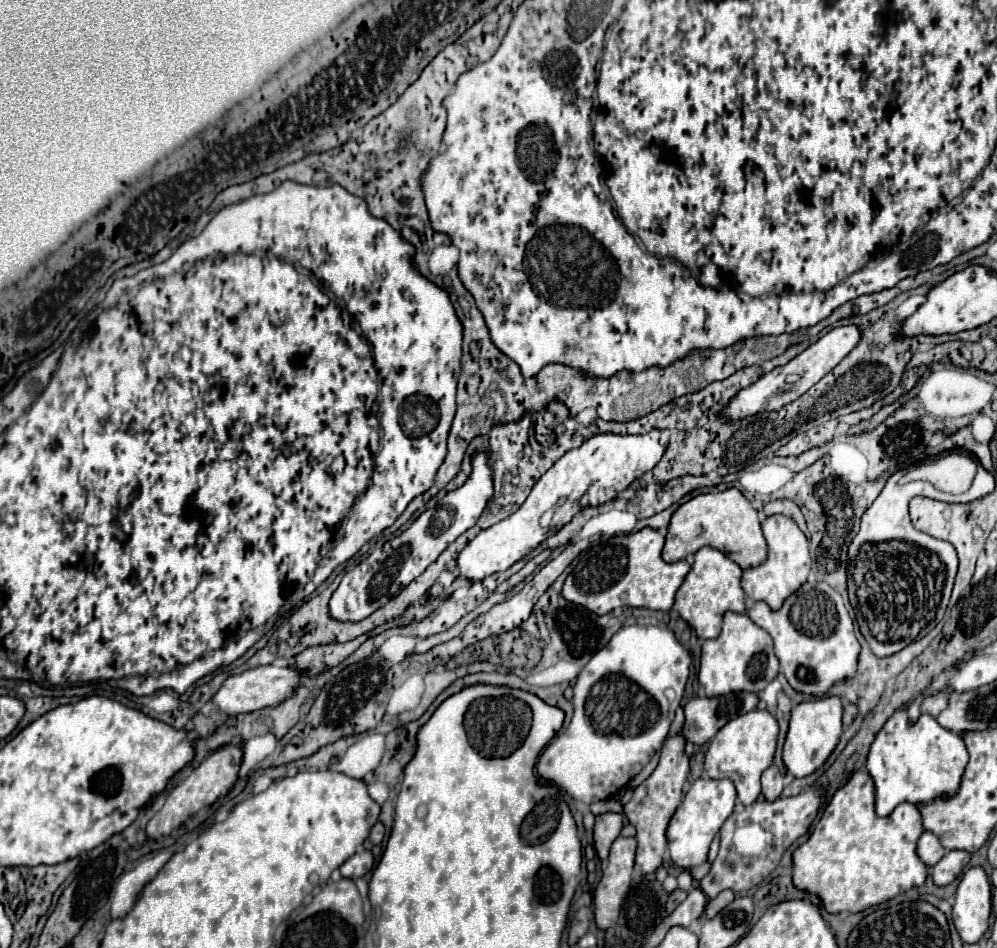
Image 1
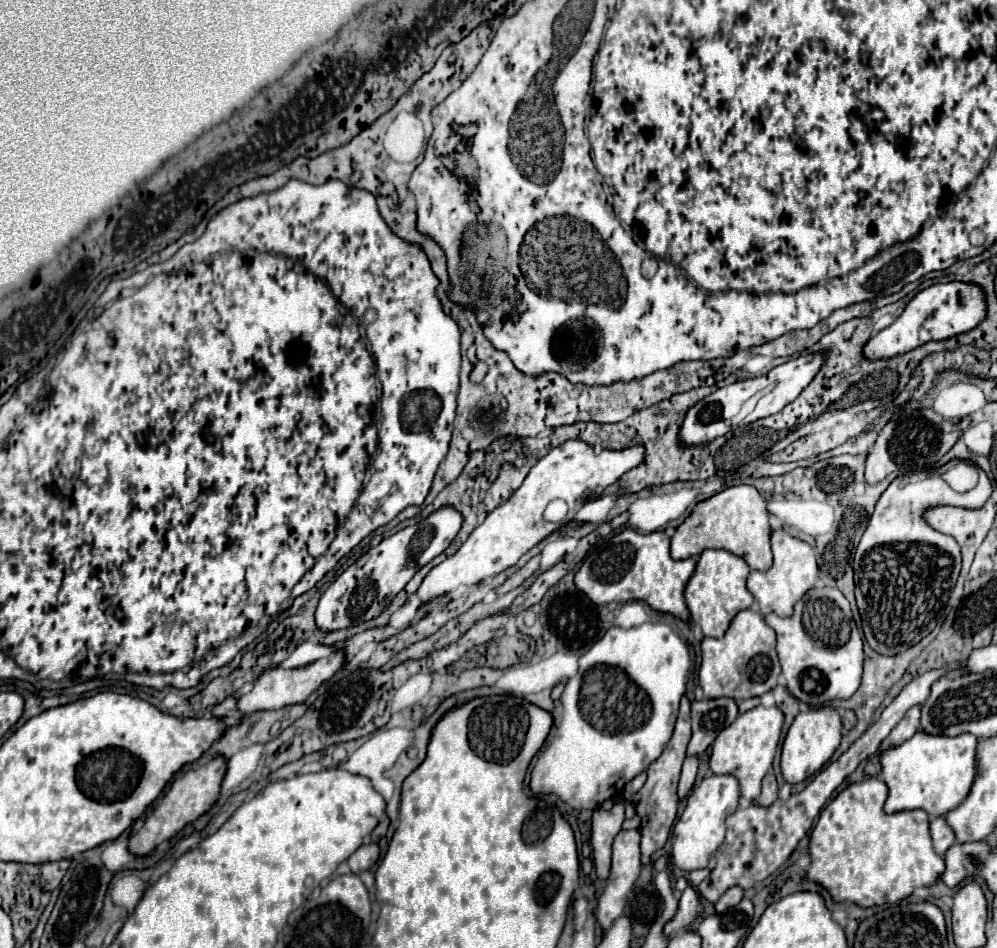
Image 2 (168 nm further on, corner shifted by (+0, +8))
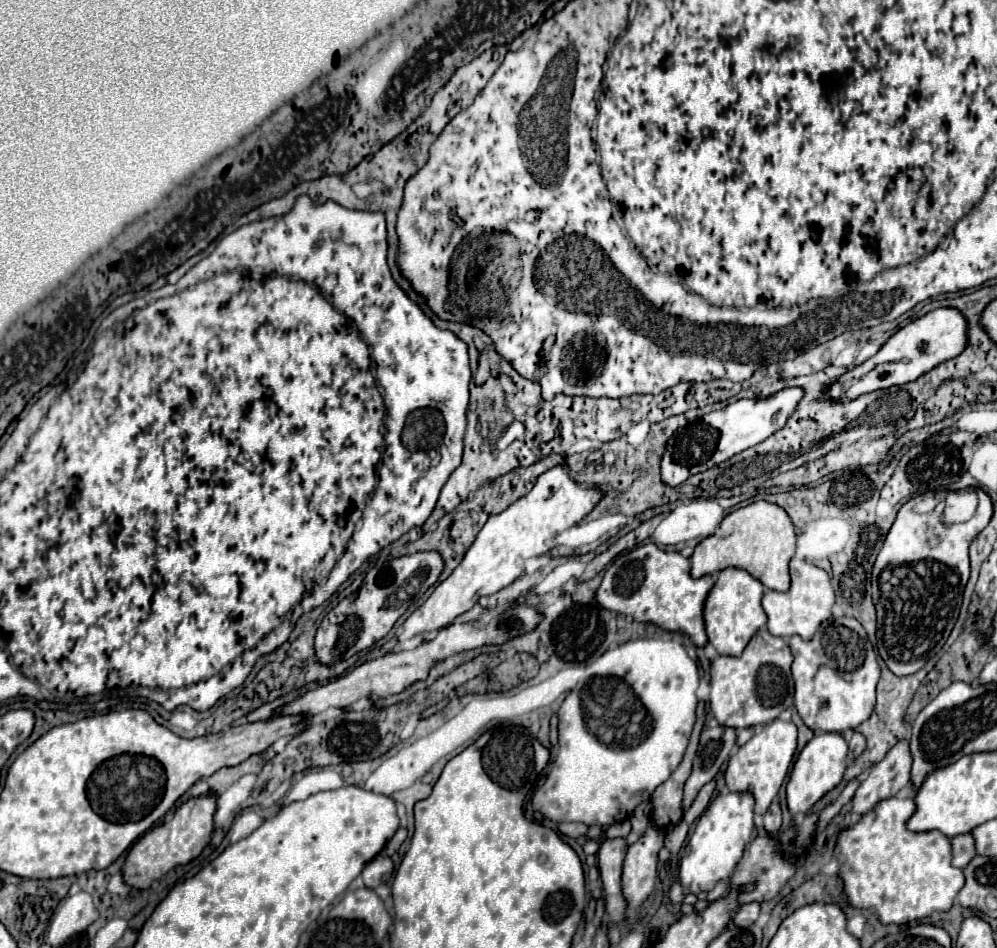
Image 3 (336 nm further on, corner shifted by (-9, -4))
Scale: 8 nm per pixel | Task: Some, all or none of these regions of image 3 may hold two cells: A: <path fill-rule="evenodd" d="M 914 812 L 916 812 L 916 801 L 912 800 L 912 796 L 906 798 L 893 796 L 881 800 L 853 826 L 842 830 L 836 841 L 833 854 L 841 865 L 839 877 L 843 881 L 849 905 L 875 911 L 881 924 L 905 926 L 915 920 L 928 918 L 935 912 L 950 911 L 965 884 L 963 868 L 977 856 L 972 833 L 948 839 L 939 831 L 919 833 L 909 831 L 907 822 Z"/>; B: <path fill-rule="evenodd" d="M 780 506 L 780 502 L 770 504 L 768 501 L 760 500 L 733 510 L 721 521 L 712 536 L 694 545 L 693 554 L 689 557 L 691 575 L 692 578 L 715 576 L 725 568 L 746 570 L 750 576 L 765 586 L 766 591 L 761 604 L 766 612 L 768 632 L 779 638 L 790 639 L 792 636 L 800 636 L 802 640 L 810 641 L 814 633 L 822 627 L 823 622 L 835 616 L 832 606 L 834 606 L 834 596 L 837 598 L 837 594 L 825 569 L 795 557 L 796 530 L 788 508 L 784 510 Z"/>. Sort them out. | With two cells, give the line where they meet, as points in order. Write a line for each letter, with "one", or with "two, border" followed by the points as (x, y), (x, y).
A: two, border (951, 839), (951, 862), (956, 867), (962, 869)
B: two, border (794, 556), (788, 564), (789, 587), (785, 591), (776, 591), (768, 588), (766, 590)

